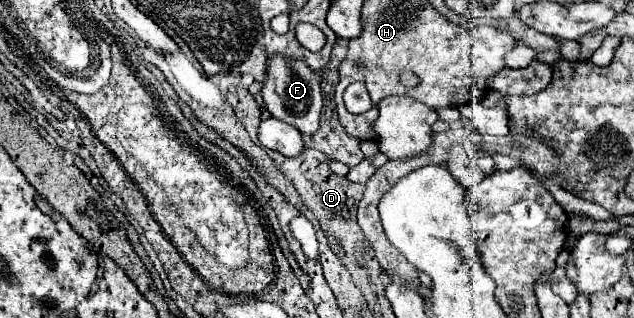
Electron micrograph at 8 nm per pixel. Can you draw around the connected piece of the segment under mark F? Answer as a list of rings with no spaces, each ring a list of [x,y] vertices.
[[[271,55],[269,57],[269,69],[267,79],[261,89],[263,101],[269,109],[269,113],[281,121],[289,121],[293,127],[297,127],[305,137],[311,137],[313,131],[319,127],[319,115],[323,107],[323,95],[321,95],[321,77],[317,71],[313,71],[305,61],[289,59],[285,55]]]

